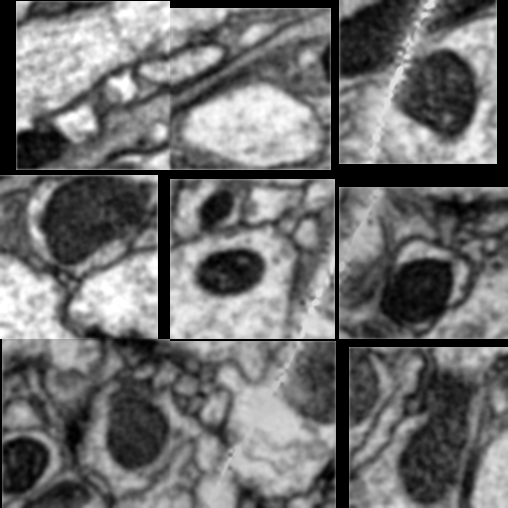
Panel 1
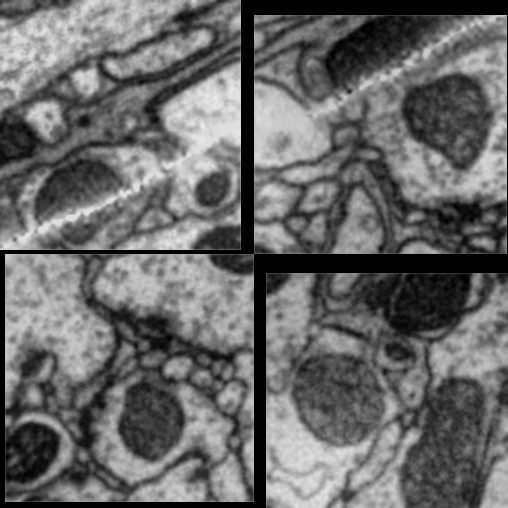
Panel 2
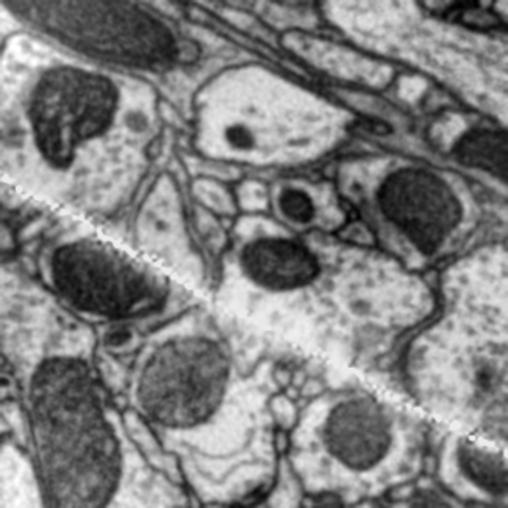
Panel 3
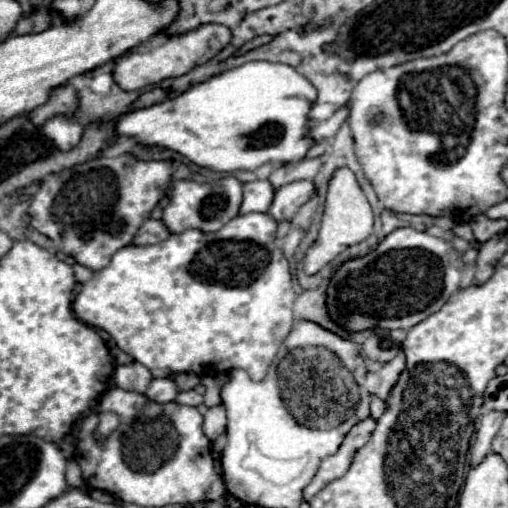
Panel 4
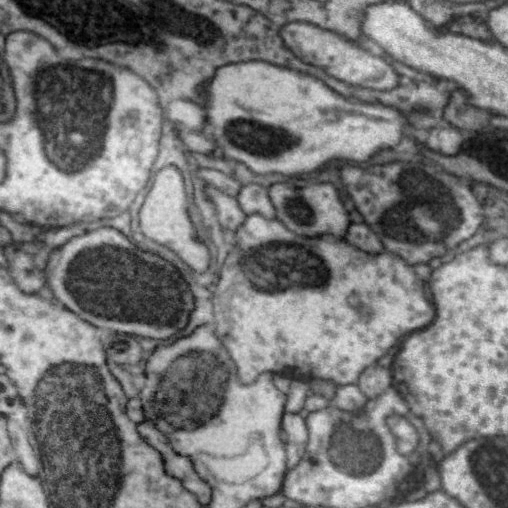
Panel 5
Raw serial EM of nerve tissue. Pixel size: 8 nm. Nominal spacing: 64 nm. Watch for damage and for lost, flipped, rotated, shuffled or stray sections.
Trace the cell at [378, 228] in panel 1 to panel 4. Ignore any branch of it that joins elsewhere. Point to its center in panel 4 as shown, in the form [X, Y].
[348, 219]

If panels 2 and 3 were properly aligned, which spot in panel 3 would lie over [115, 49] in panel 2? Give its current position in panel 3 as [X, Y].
[378, 54]

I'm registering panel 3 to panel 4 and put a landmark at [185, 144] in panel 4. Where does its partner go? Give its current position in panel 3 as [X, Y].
[328, 147]

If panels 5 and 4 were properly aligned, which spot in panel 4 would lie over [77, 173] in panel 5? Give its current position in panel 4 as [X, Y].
[430, 173]

